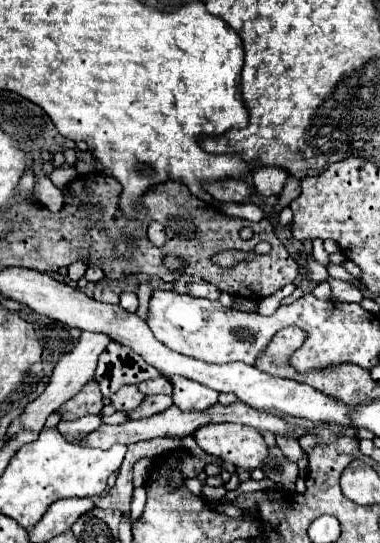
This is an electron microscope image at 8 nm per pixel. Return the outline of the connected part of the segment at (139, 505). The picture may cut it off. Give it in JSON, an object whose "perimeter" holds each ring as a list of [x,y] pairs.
{"perimeter":[[[143,486],[134,488],[131,504],[130,504],[131,526],[135,524],[137,519],[142,514],[143,509],[145,507],[146,500],[147,500],[147,494],[145,488]]]}

